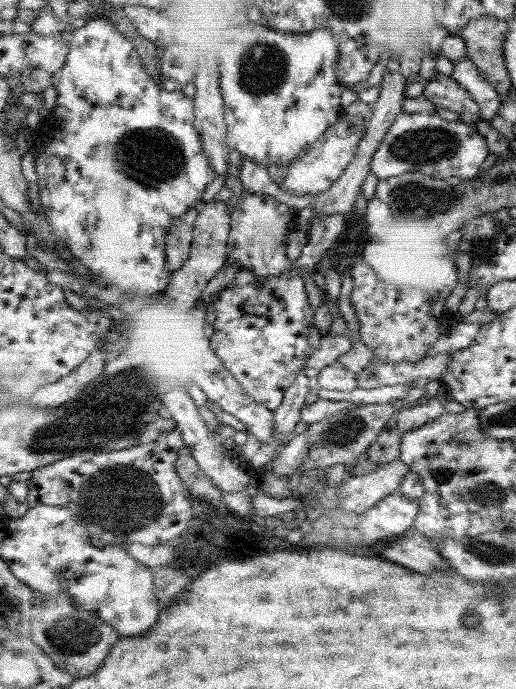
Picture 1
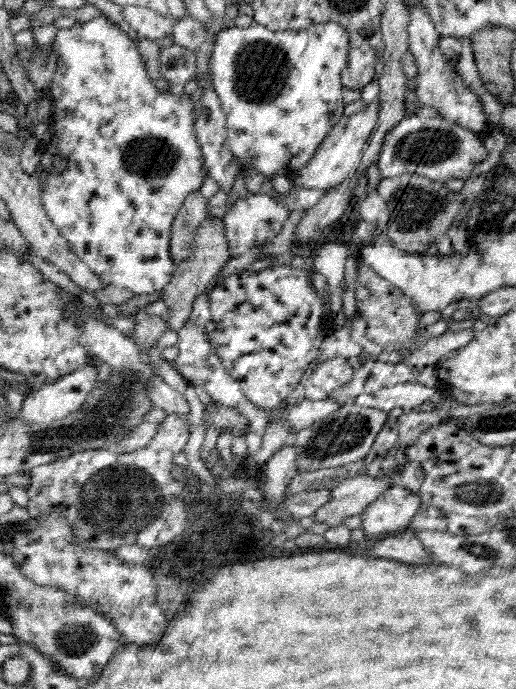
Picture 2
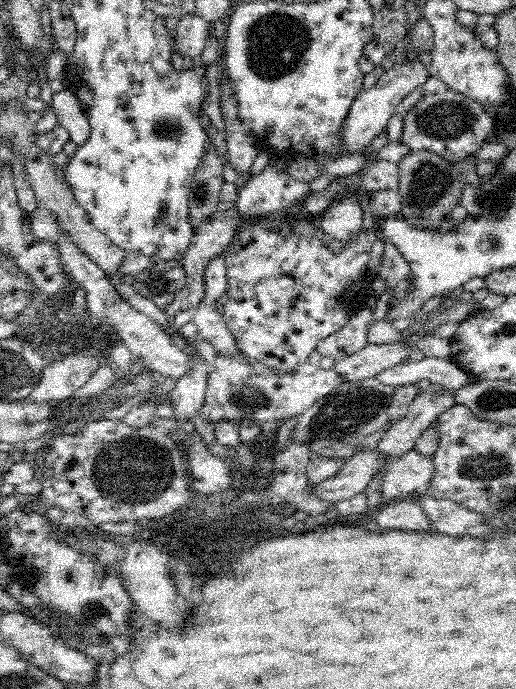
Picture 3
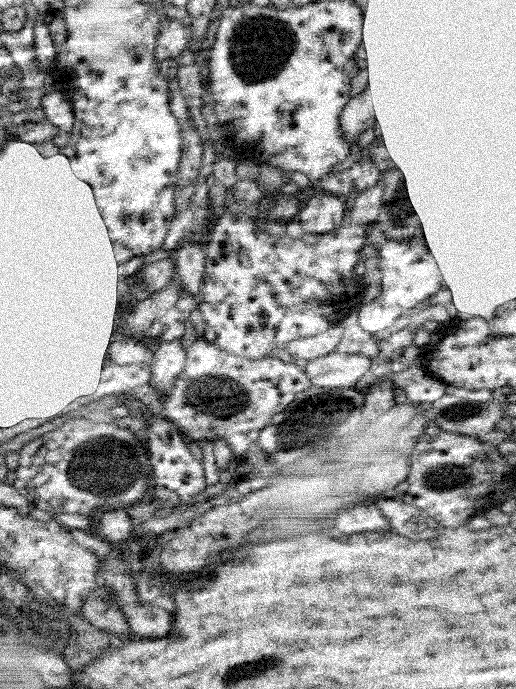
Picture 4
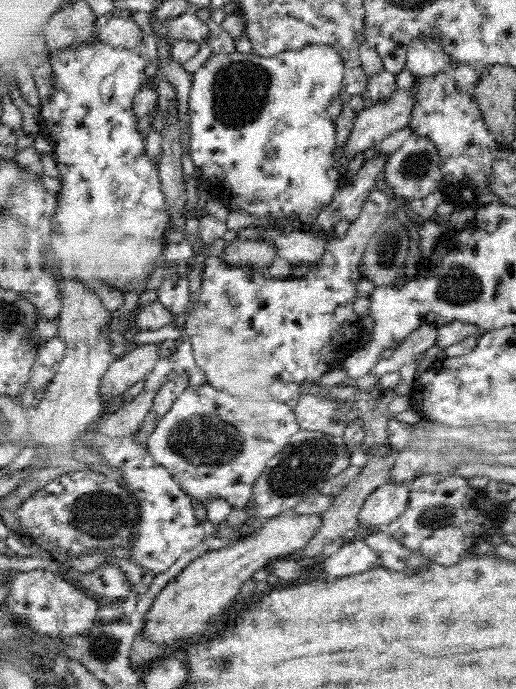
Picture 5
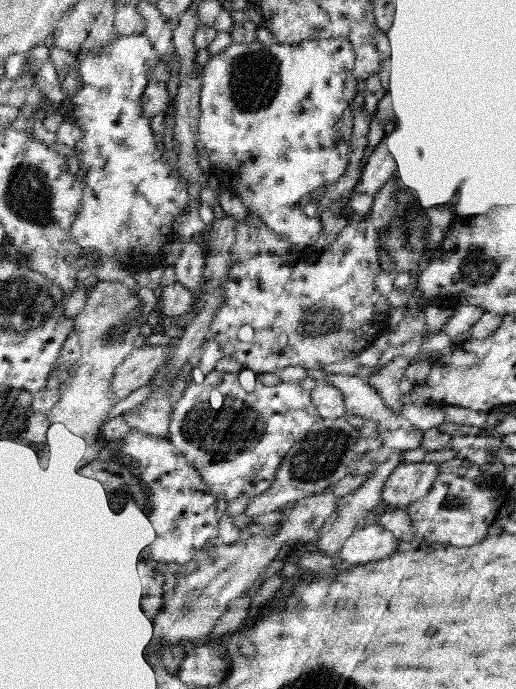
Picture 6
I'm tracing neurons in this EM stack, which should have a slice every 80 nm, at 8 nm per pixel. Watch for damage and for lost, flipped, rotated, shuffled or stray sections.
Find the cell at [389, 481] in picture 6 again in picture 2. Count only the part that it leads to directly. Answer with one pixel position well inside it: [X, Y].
[392, 511]

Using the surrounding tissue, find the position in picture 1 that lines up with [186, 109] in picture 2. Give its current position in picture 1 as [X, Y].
[186, 109]

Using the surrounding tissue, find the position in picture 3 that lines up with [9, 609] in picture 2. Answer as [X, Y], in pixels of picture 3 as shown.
[21, 577]

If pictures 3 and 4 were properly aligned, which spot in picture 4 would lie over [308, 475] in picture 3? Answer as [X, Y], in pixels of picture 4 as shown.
[279, 477]

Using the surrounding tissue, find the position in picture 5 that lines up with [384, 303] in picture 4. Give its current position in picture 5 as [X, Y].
[374, 342]

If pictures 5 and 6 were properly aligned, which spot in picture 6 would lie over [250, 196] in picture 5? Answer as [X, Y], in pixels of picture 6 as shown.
[266, 181]

